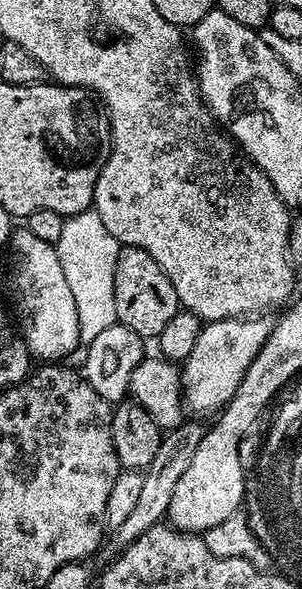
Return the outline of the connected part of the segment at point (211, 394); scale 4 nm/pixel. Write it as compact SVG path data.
M266 317L221 319L206 323L196 337L191 355L180 367L185 410L195 411L198 415L206 415L209 411L221 412L236 393L248 365L252 365L256 353L260 353L271 326L271 320L266 320Z

